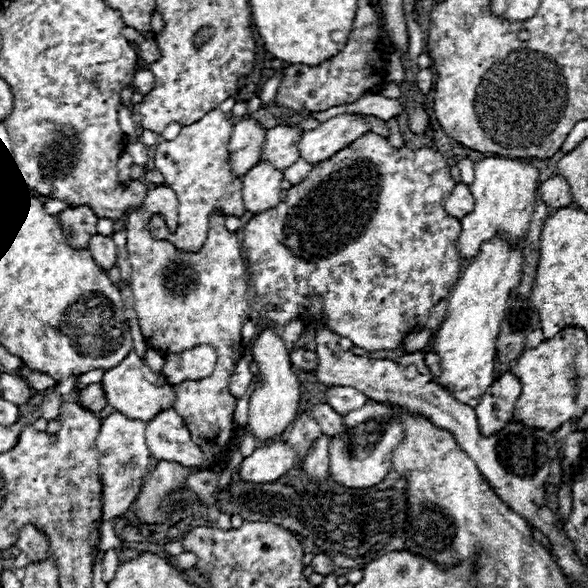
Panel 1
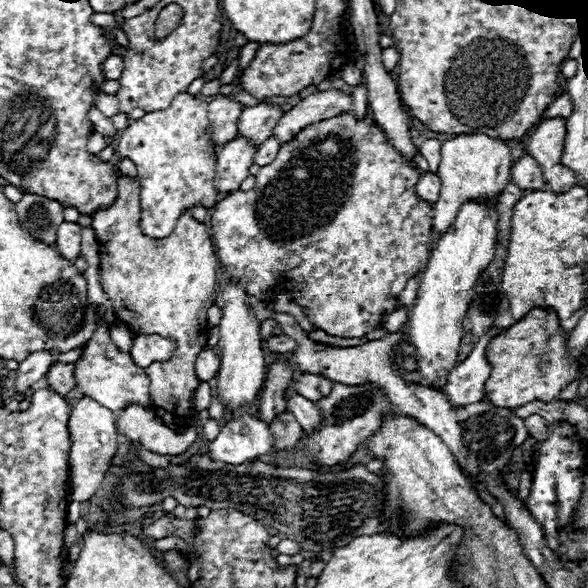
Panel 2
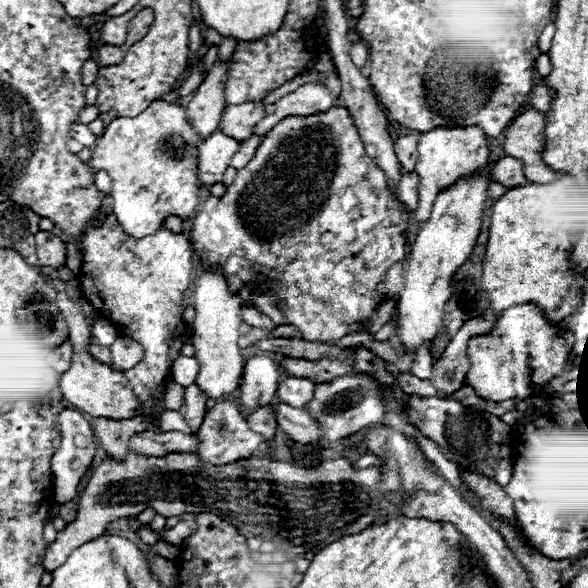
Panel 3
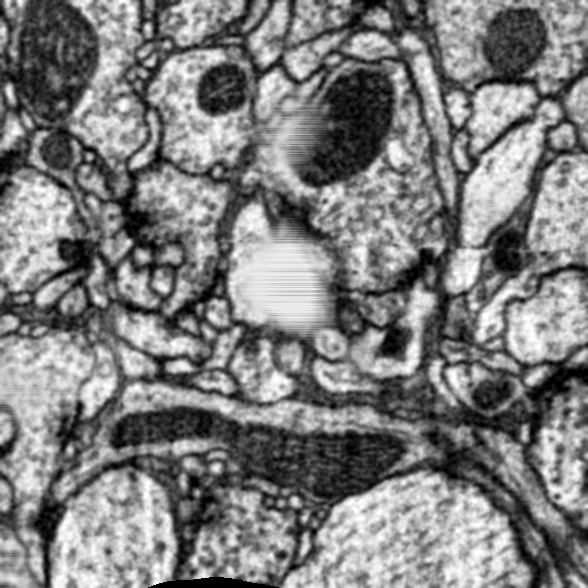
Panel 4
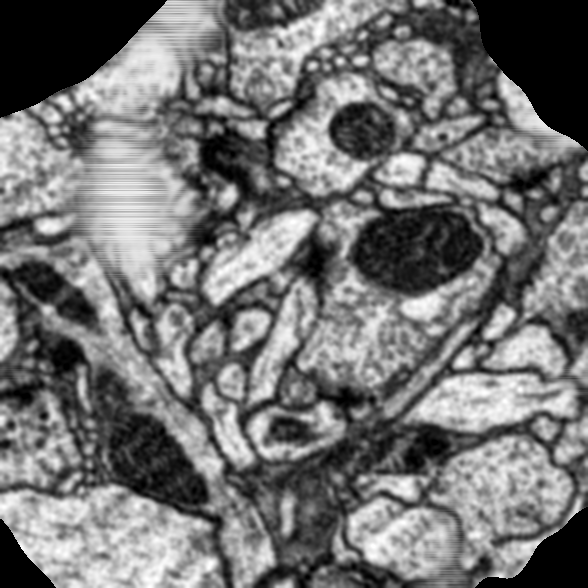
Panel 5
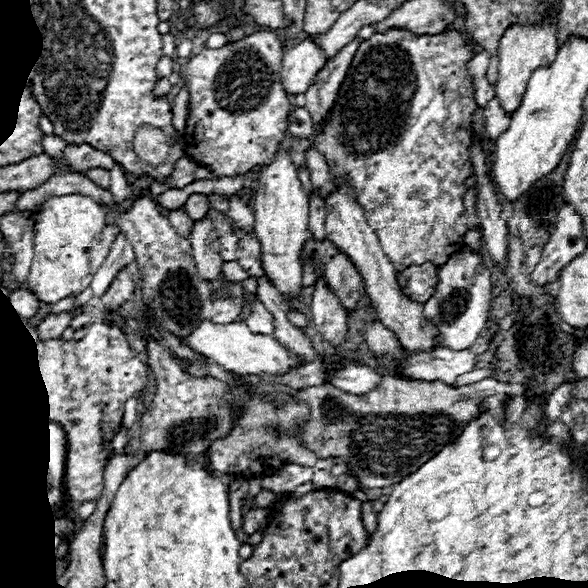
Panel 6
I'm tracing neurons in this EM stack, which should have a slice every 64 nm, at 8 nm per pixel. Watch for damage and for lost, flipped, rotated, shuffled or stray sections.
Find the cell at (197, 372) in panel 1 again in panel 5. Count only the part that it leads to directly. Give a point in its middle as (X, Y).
(186, 204)

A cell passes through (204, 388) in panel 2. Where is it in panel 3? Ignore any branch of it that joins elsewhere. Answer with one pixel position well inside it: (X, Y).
(175, 400)

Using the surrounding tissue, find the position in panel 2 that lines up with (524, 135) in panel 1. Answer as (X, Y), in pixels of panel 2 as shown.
(491, 119)

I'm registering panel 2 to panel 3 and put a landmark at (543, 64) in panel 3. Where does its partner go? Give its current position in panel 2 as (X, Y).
(569, 67)

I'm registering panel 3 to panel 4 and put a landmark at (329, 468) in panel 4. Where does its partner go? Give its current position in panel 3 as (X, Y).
(308, 519)

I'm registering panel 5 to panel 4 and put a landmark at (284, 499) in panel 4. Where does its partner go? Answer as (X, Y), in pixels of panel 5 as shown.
(85, 439)

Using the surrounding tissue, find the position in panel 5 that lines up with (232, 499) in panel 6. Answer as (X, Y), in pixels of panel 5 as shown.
(13, 357)

